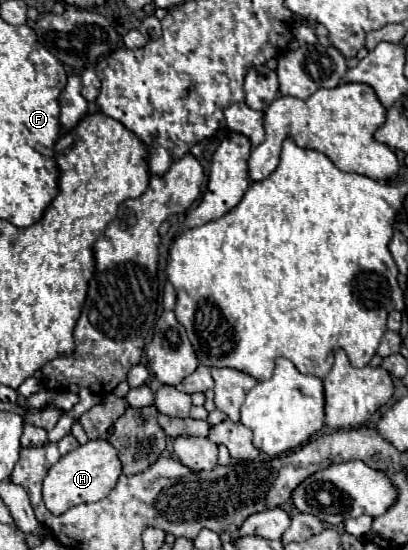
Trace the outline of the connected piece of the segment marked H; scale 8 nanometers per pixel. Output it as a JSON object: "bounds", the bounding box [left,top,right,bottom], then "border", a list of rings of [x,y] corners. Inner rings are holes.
{"bounds":[43,439,121,515],"border":[[[91,439],[85,445],[63,455],[47,473],[43,483],[43,499],[53,515],[61,515],[73,505],[99,501],[109,495],[121,475],[121,461],[117,449],[107,439]]]}

